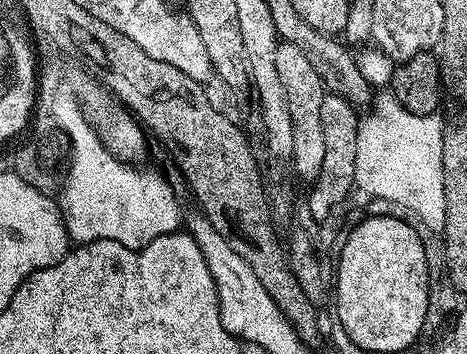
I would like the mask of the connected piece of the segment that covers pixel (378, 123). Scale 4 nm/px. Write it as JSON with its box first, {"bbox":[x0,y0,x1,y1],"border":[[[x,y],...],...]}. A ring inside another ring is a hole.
{"bbox":[355,93,446,235],"border":[[[390,93],[379,95],[370,103],[368,114],[364,113],[359,123],[355,185],[371,198],[380,198],[408,210],[403,212],[420,227],[442,235],[446,222],[442,175],[444,119],[439,119],[438,113],[417,116],[406,110]]]}

